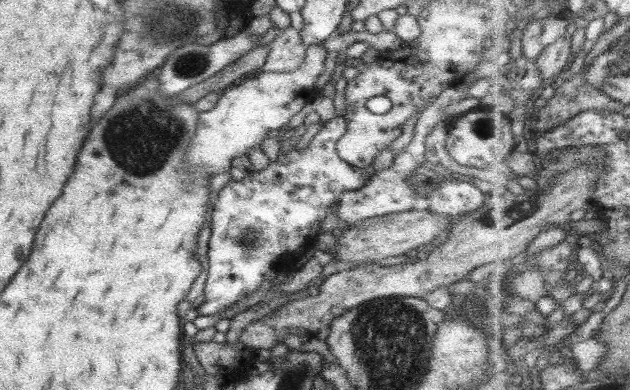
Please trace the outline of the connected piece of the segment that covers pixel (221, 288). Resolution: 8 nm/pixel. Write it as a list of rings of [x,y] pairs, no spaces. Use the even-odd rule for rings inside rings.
[[[337,116],[322,123],[311,130],[307,138],[307,145],[299,151],[287,151],[285,155],[278,155],[276,161],[271,161],[265,169],[251,172],[240,181],[229,180],[219,187],[217,197],[213,201],[210,235],[207,243],[207,275],[203,288],[203,302],[197,308],[198,315],[215,315],[233,303],[241,301],[243,297],[251,295],[261,287],[261,283],[273,271],[291,271],[296,253],[300,245],[308,245],[314,241],[323,218],[328,214],[327,207],[336,203],[344,191],[359,189],[369,177],[361,171],[342,161],[337,156],[336,141],[345,133],[346,122],[343,116]]]

